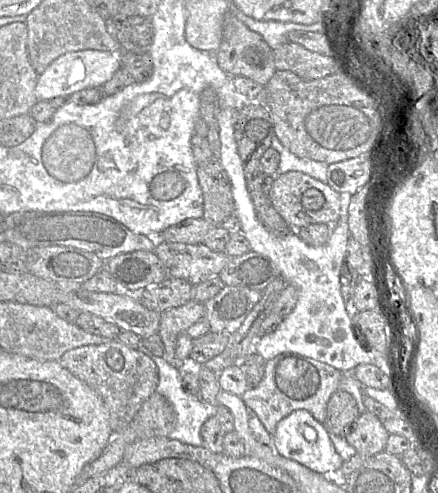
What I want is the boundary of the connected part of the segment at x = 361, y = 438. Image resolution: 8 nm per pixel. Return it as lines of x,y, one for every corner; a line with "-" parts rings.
366,411
347,429
346,440
357,453
371,457
385,450
390,433
375,414

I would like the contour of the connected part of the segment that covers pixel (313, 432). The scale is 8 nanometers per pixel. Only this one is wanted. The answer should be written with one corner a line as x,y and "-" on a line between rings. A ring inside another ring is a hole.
304,409
295,410
278,422
272,435
272,446
279,455
324,476
337,475
344,462
337,453
325,425

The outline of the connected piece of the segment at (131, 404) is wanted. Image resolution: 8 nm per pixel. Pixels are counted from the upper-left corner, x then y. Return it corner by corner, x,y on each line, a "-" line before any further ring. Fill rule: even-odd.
118,340
69,350
58,362
101,397
109,412
112,432
130,426
136,413
156,391
159,383
158,368
154,361
140,350
130,349

